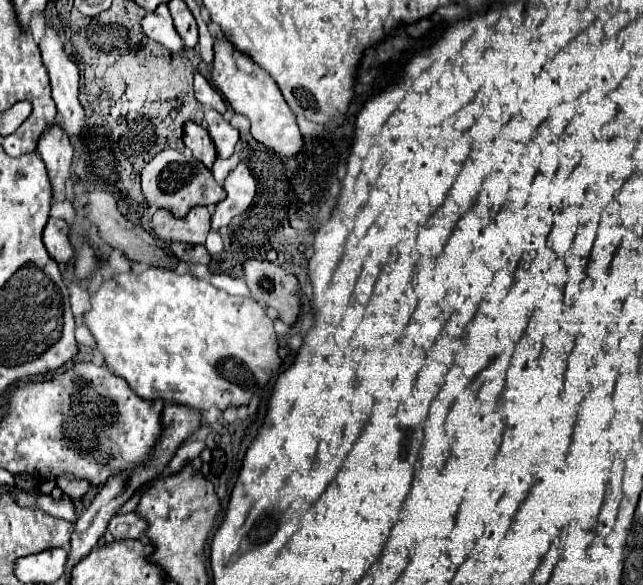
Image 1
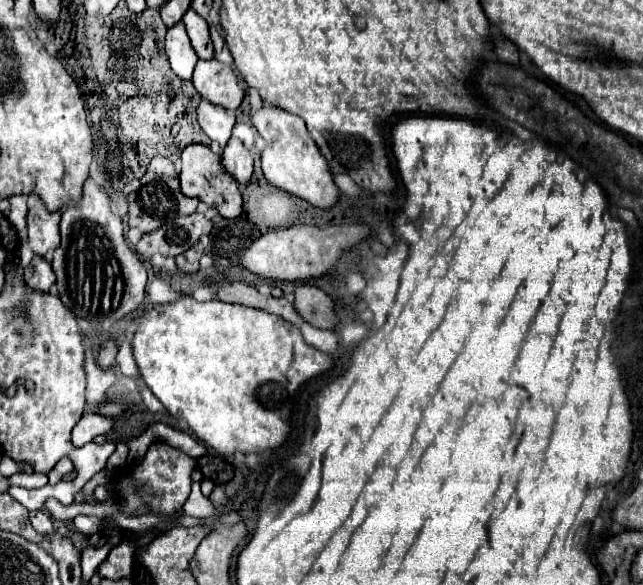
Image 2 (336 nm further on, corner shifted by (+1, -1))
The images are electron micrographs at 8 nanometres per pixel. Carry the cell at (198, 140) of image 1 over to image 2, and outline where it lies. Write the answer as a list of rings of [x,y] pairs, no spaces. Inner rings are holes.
[[[190,144],[182,150],[182,172],[180,172],[180,184],[182,184],[182,192],[186,196],[198,198],[200,202],[214,206],[218,210],[218,214],[222,218],[238,218],[242,214],[242,194],[238,190],[238,182],[236,178],[232,178],[232,174],[224,168],[222,158],[216,156],[208,146],[204,144]]]

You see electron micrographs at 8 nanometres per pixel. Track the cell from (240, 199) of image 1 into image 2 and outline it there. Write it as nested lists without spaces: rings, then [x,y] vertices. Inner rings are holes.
[[[238,138],[228,140],[224,154],[222,154],[222,162],[228,168],[228,172],[238,180],[240,190],[244,190],[246,184],[250,182],[250,176],[252,176],[254,158]]]

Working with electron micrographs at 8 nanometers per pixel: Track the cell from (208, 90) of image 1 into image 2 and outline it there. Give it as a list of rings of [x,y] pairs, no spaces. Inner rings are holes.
[[[216,58],[198,60],[192,82],[204,100],[228,110],[236,110],[244,98],[244,88],[238,84],[234,70]]]

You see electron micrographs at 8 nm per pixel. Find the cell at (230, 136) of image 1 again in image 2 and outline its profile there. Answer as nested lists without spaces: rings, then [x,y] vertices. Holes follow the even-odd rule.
[[[202,100],[196,112],[198,112],[198,124],[202,131],[224,148],[236,124],[234,114],[228,114],[228,110],[224,110],[222,106],[214,106],[208,100]]]

